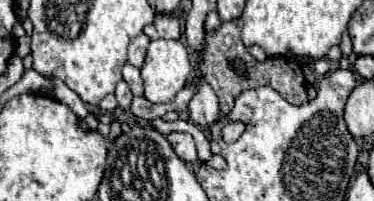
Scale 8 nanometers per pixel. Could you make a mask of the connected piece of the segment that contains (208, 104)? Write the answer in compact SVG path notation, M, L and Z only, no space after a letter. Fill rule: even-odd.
M202 80L198 94L190 100L190 120L202 128L212 126L220 118L220 106L218 96L212 92L212 88Z

